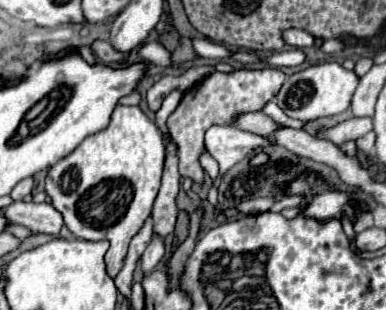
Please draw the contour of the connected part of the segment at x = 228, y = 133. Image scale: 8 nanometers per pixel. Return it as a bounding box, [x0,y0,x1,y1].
[205,126,267,188]

